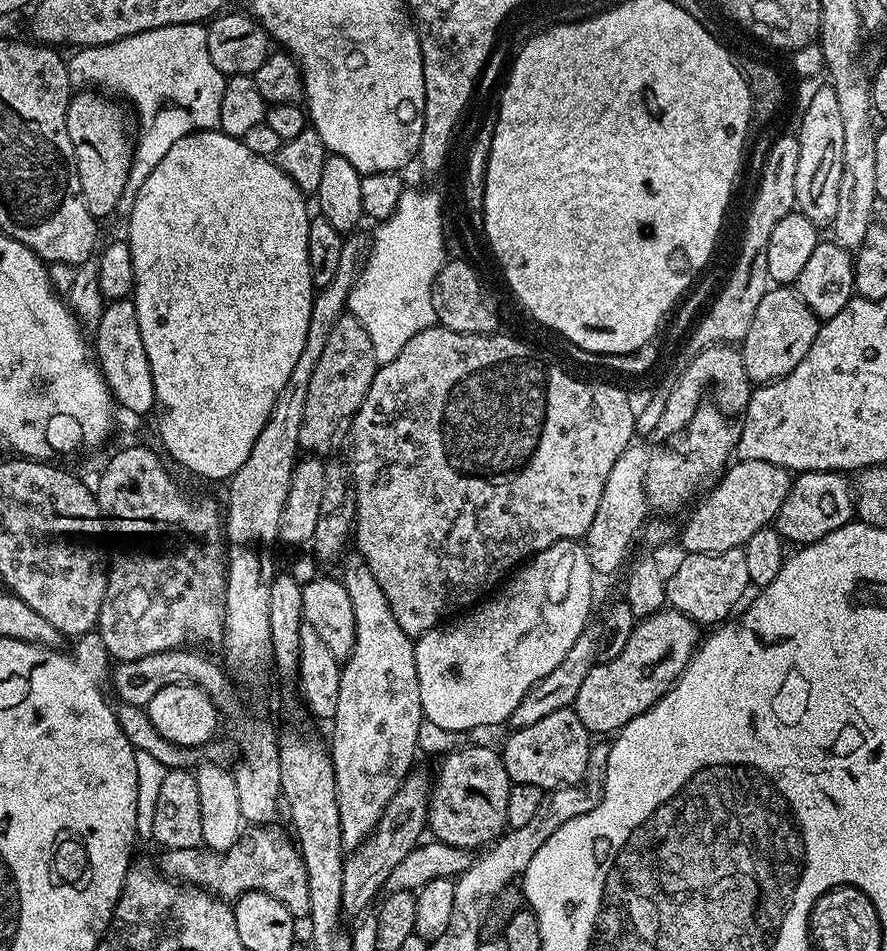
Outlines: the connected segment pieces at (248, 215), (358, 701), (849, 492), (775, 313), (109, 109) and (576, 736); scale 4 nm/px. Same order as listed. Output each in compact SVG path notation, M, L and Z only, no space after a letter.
M205 130L203 132L191 132L186 138L174 142L174 146L170 146L170 150L166 150L166 158L162 158L162 162L158 162L158 166L154 166L154 170L150 170L150 178L146 178L146 182L142 182L142 186L131 199L132 213L128 216L128 233L126 233L126 239L130 246L130 256L134 258L134 286L132 287L131 299L136 301L138 330L142 330L142 346L146 346L146 358L150 358L150 374L154 378L158 413L160 412L160 440L164 443L165 448L163 451L165 453L168 451L186 471L193 472L194 475L201 476L204 480L227 482L238 470L238 466L242 466L242 462L246 462L246 458L250 458L250 450L254 450L254 442L258 442L258 434L262 434L262 426L266 426L266 422L274 410L274 402L278 398L282 386L286 386L286 378L290 378L290 370L294 370L294 362L298 362L298 354L302 354L302 346L306 346L306 330L310 326L310 310L312 309L312 297L314 295L312 279L310 278L310 254L306 246L306 234L308 233L308 221L310 219L308 204L304 201L307 200L306 193L298 190L298 186L294 186L294 182L290 182L290 178L286 178L286 174L282 174L282 170L276 165L275 159L254 154L254 150L245 146L243 139L227 136L219 130Z
M353 558L345 566L342 582L346 586L346 594L350 594L350 604L354 606L356 641L354 650L348 655L348 659L343 661L340 669L338 710L330 721L330 755L334 766L338 818L342 822L342 842L345 849L355 850L371 836L390 798L394 798L398 786L408 777L409 772L413 771L412 759L418 756L418 730L425 718L422 694L418 690L418 666L413 637L407 636L402 626L398 626L390 604L382 594L382 588L378 586L374 574L370 574L363 560Z
M801 472L791 481L774 527L792 546L813 544L854 520L854 488L843 472Z
M772 286L768 293L758 302L758 310L754 310L754 318L750 321L750 330L746 330L746 338L739 345L742 366L746 370L749 381L759 386L771 380L782 378L806 358L806 350L814 343L821 321L802 302L800 295L792 286Z
M80 90L69 99L66 110L66 130L70 134L70 146L74 146L74 162L78 166L82 198L86 202L86 210L90 210L90 214L100 222L104 222L119 206L120 199L126 196L130 166L136 155L138 120L123 106L119 99L111 95L96 90Z
M572 708L554 710L554 714L534 722L534 726L515 729L502 747L506 774L513 784L529 784L545 790L579 784L586 774L593 741Z

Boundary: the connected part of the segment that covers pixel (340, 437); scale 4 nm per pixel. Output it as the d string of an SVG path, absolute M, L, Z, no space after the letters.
M351 314L340 316L338 322L334 322L334 330L330 330L330 338L326 338L326 347L322 350L322 358L318 358L318 366L314 366L314 374L310 374L300 435L300 447L305 453L328 458L343 440L345 443L349 439L352 419L370 390L370 382L374 382L377 367L374 342L370 342L366 326Z

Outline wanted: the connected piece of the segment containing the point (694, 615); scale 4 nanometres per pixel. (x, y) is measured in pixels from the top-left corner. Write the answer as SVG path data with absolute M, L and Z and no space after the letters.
M743 547L722 550L721 553L689 552L684 558L672 573L667 573L664 582L667 607L686 614L686 618L698 626L719 626L725 623L737 611L736 603L752 584L750 573L746 571Z

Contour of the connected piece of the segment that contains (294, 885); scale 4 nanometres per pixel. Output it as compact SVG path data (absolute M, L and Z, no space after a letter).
M256 826L248 830L252 832L245 831L240 841L230 846L228 852L200 848L161 851L159 871L173 882L203 888L228 902L235 901L243 892L265 892L278 898L278 902L282 902L282 906L286 906L294 918L307 918L310 914L310 886L304 877L300 849L287 831L284 833L276 827Z

